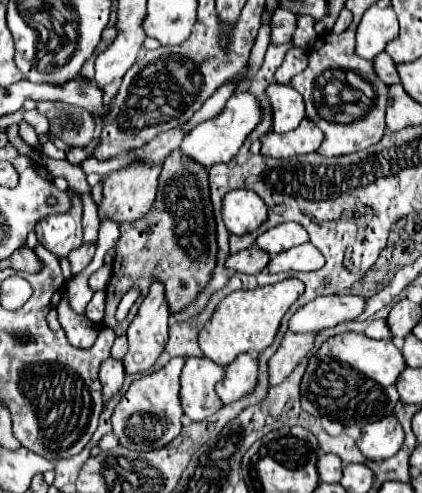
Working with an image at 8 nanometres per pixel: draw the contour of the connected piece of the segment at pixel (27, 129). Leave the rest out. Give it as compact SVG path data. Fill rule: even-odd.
M21 123L21 125L19 125L19 133L21 133L23 141L25 141L27 145L31 145L33 149L35 149L35 147L41 147L39 135L37 135L37 133L31 129L31 125L27 125L27 123Z

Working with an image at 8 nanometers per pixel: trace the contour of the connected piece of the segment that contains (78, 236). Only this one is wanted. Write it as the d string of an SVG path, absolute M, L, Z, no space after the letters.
M69 191L73 209L65 215L47 215L39 225L35 225L37 241L55 253L55 257L63 259L69 251L79 249L83 245L83 231L81 231L81 197Z

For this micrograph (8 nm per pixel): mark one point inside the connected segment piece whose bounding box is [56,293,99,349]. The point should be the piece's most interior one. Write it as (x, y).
(81, 332)

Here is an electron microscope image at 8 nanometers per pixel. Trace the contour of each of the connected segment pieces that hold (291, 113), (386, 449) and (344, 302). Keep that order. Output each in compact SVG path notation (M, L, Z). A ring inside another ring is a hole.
M273 83L267 87L267 95L273 105L273 131L287 133L305 119L303 97L291 87Z
M389 415L377 423L369 423L357 445L367 459L389 459L403 445L403 427L393 415Z
M351 293L317 297L315 301L297 309L289 321L289 329L293 333L309 333L335 327L345 321L355 321L365 311L365 303L365 297Z

